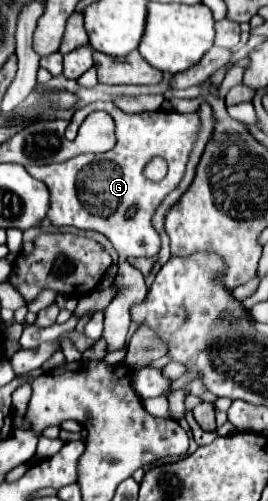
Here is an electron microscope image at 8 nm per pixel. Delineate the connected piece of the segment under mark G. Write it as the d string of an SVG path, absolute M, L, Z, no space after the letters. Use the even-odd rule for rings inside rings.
M95 101L75 111L65 133L67 139L75 139L83 119L97 109L105 109L115 119L117 145L111 151L99 155L83 153L63 163L43 167L27 165L27 171L31 177L43 181L51 193L51 207L47 217L53 225L71 225L105 235L119 253L119 261L125 261L127 257L153 257L161 249L161 237L151 225L151 219L163 199L181 183L185 175L191 149L201 129L199 113L183 115L177 111L145 111L129 115L109 101ZM153 157L163 157L169 165L169 171L161 181L151 181L143 173L145 165ZM133 207L135 213L127 217L127 211Z

